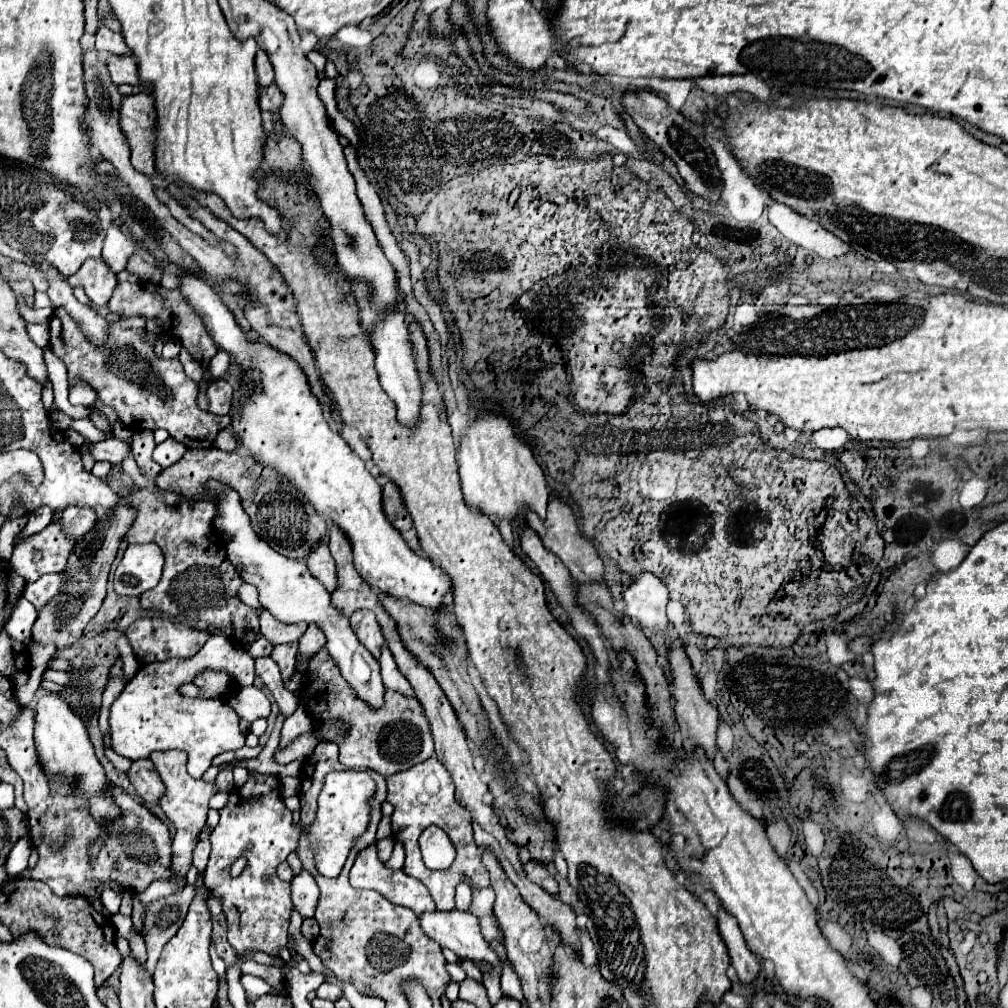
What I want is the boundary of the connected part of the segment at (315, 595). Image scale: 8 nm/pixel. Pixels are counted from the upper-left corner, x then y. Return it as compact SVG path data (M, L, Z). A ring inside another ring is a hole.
M210 481L208 489L216 493L216 523L214 527L220 531L226 531L230 535L228 541L228 561L234 565L234 569L240 573L244 583L250 583L258 589L258 601L260 605L270 611L278 621L282 623L316 623L320 629L324 629L326 635L326 649L330 651L330 657L340 667L342 677L352 685L356 695L370 703L372 707L380 707L384 703L384 683L380 677L380 663L370 655L370 651L360 645L356 633L352 631L348 617L344 613L338 613L338 609L330 601L330 593L312 577L304 561L288 559L280 553L276 553L266 541L260 541L250 525L250 519L246 511L240 505L240 497L226 489L224 485Z

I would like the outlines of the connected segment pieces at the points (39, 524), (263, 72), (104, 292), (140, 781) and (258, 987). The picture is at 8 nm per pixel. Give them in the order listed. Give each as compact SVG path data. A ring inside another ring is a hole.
M47 505L37 507L29 514L27 525L16 537L30 536L42 531L51 523L52 510Z
M258 49L256 59L254 59L254 65L256 65L256 75L258 75L260 87L268 87L270 83L274 83L274 69L272 69L272 63L270 63L268 55L266 55L262 49Z
M102 257L86 259L84 265L80 267L80 271L76 275L68 277L68 281L72 287L82 285L88 299L98 307L102 307L110 301L110 295L116 287L116 275L108 269L108 265Z
M150 759L132 761L132 767L128 771L128 779L134 785L136 793L150 803L156 803L164 793L164 785L162 785Z
M241 975L240 982L246 991L249 1002L253 1002L265 994L283 995L287 993L285 986L271 987L264 980L253 975Z

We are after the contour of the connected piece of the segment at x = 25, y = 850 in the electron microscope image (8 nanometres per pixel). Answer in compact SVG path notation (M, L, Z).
M26 835L26 837L22 837L22 839L14 845L14 849L12 849L10 855L8 855L8 861L6 861L6 873L8 873L10 877L20 875L22 871L26 871L30 851L32 851L32 845L30 845L30 837Z

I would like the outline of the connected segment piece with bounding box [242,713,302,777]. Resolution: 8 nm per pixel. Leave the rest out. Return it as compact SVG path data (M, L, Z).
M280 713L276 717L276 725L274 725L274 731L270 733L270 739L266 743L266 747L260 751L260 755L256 759L246 759L242 761L242 767L248 769L250 773L264 773L264 775L274 775L274 777L286 777L286 775L294 775L298 777L300 771L302 771L302 763L288 763L288 765L278 765L274 763L272 755L274 751L278 749L278 743L280 743L280 729L282 729L282 723L284 723L284 715Z

